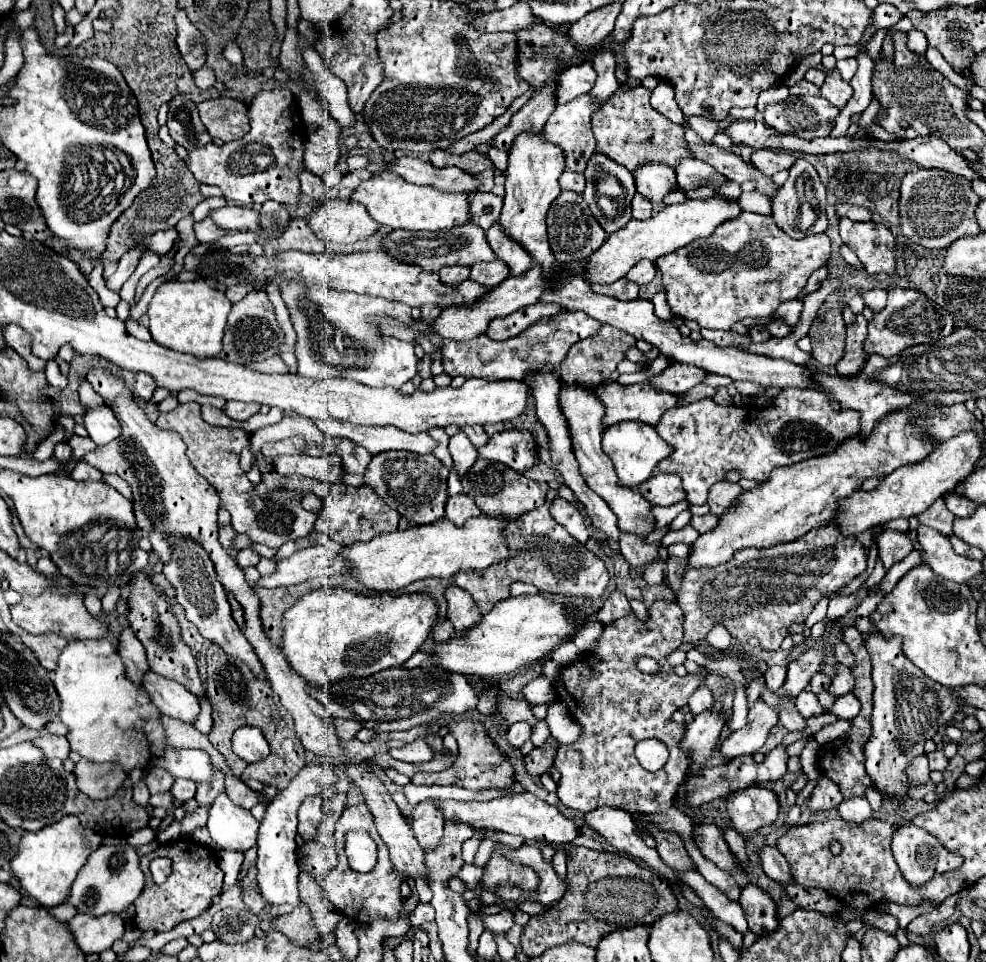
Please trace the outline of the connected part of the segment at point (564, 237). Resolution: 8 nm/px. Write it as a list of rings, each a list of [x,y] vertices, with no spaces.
[[[562,191],[552,201],[548,211],[548,239],[558,263],[570,263],[570,261],[582,261],[590,257],[596,249],[600,249],[600,245],[606,239],[606,233],[596,221],[596,217],[590,213],[586,201],[582,199],[582,193]]]

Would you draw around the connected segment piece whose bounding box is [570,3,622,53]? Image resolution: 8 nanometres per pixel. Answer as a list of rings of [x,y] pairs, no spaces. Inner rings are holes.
[[[610,3],[608,7],[600,7],[584,15],[584,19],[572,23],[570,37],[576,49],[580,49],[580,53],[588,53],[590,49],[598,47],[612,33],[620,7],[622,3]]]

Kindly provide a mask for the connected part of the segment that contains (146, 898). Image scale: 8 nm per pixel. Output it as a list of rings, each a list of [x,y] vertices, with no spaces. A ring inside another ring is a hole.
[[[178,839],[172,843],[160,845],[156,851],[140,857],[140,869],[146,875],[144,891],[134,901],[134,905],[136,905],[134,921],[140,931],[170,931],[178,923],[202,915],[208,909],[212,897],[220,895],[220,891],[222,891],[224,873],[220,871],[214,853],[208,847],[196,843],[194,839]],[[154,857],[172,859],[172,873],[162,885],[156,885],[150,881],[148,865],[150,865],[150,859],[154,859]]]

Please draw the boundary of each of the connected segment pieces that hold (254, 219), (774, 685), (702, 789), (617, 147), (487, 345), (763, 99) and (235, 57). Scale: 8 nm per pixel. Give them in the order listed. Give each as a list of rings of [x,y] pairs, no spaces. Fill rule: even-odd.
[[[226,205],[218,211],[212,211],[210,217],[216,225],[232,231],[260,231],[260,213],[250,207],[232,207]]]
[[[768,667],[764,677],[766,677],[766,689],[778,691],[786,681],[786,667]]]
[[[822,713],[822,715],[818,715],[818,717],[808,719],[806,731],[804,731],[804,733],[798,733],[798,731],[788,733],[788,735],[784,737],[782,745],[774,747],[774,749],[766,755],[766,761],[764,761],[764,763],[754,763],[752,757],[744,755],[744,757],[736,757],[736,759],[730,759],[730,761],[726,761],[726,763],[720,763],[720,765],[716,765],[716,767],[706,767],[706,769],[700,773],[700,777],[694,777],[694,779],[688,781],[688,797],[686,797],[688,807],[694,809],[694,807],[700,807],[700,805],[704,805],[704,803],[708,803],[708,801],[714,801],[714,799],[718,799],[718,797],[724,797],[724,795],[728,795],[728,793],[734,793],[734,791],[738,791],[738,789],[746,789],[746,787],[750,787],[750,785],[760,785],[760,783],[766,783],[766,781],[782,779],[784,773],[786,773],[786,761],[788,761],[788,755],[786,755],[784,747],[790,745],[790,743],[794,743],[794,741],[798,741],[798,739],[802,739],[802,737],[806,737],[806,735],[814,735],[814,733],[820,731],[822,727],[832,725],[832,723],[836,723],[836,721],[838,721],[838,717],[836,717],[834,713]]]
[[[636,87],[630,91],[618,89],[608,103],[592,115],[592,131],[596,137],[596,151],[624,165],[628,171],[636,171],[640,163],[668,163],[672,169],[680,159],[692,159],[688,143],[684,141],[684,127],[672,123],[650,105],[650,89]]]
[[[562,311],[560,315],[534,323],[532,327],[528,327],[528,331],[522,331],[518,337],[508,341],[492,341],[486,335],[478,335],[470,341],[446,339],[442,345],[444,371],[452,377],[464,375],[466,379],[480,377],[486,381],[504,381],[504,379],[520,381],[524,379],[526,371],[558,371],[564,355],[568,353],[568,347],[586,337],[596,335],[602,326],[602,323],[586,313]]]
[[[776,83],[776,85],[772,85],[772,87],[768,87],[768,89],[764,89],[764,91],[760,93],[756,109],[758,109],[758,111],[764,111],[764,107],[766,107],[768,103],[778,103],[778,101],[784,101],[786,97],[788,97],[788,87],[786,87],[784,83]]]
[[[228,43],[228,47],[222,51],[222,55],[224,55],[224,59],[228,63],[242,63],[244,61],[242,51],[240,51],[240,47],[236,43]]]

